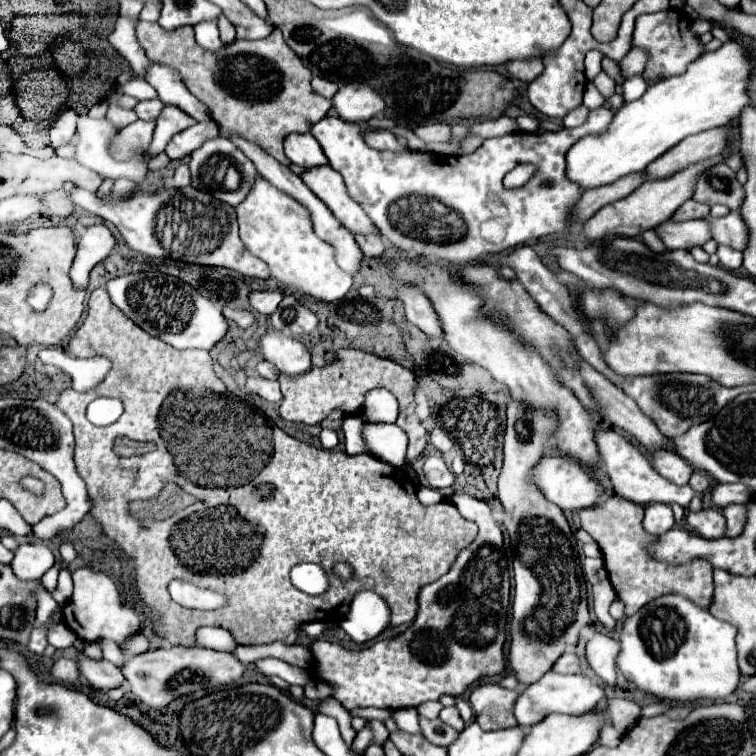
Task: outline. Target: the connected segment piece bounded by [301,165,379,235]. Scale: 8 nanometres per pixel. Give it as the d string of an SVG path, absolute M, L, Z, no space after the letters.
M329 165L313 167L301 175L305 185L333 211L333 215L351 231L361 235L379 235L377 227L371 223L367 213L361 209L357 201L353 201L347 193L343 177L331 169Z

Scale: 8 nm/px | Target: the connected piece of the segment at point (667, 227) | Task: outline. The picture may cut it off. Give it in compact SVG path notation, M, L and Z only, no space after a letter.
M705 219L699 221L665 221L655 229L667 249L691 249L693 245L705 245L713 235L709 229L709 223Z

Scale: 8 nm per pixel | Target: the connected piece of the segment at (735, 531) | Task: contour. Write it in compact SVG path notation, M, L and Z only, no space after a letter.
M729 505L723 509L723 515L727 519L727 537L741 535L745 521L747 521L747 507L745 505Z

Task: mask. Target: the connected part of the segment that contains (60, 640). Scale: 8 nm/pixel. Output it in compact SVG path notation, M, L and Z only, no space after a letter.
M57 623L57 625L49 625L47 639L55 649L65 649L65 647L73 647L77 635L65 623Z

